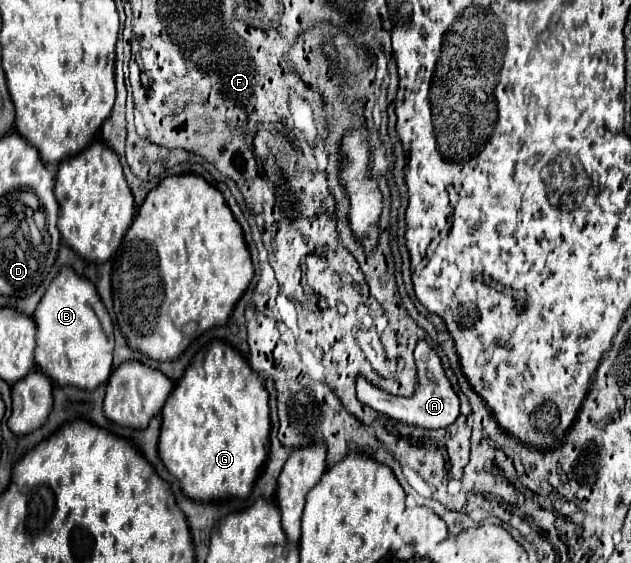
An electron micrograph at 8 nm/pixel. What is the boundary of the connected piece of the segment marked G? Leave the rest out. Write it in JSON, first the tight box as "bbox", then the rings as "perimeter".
{"bbox":[158,341,270,501],"perimeter":[[[220,341],[218,349],[210,345],[192,359],[184,377],[164,403],[158,455],[166,469],[180,481],[184,495],[194,501],[212,501],[228,495],[248,497],[268,457],[268,435],[270,409],[264,379],[250,369],[246,359],[232,345]]]}

